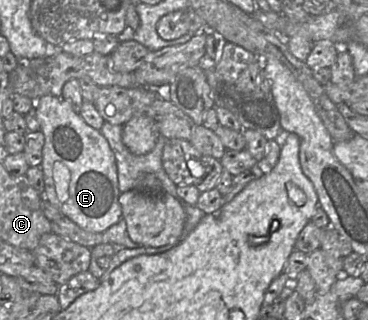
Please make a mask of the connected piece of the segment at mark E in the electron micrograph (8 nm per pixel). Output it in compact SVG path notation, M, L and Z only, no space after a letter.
M44 95L35 99L34 110L44 134L43 159L41 168L44 174L45 190L42 199L48 200L64 217L82 229L104 233L122 219L122 208L118 197L118 172L114 153L100 130L89 126L78 114L77 108L61 97Z

